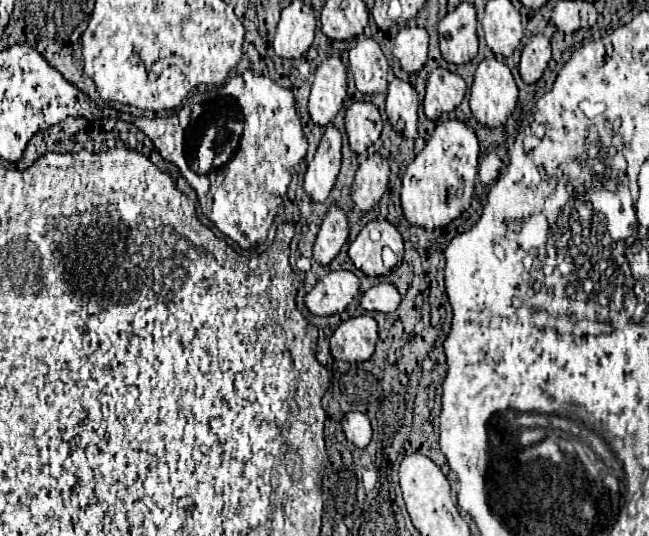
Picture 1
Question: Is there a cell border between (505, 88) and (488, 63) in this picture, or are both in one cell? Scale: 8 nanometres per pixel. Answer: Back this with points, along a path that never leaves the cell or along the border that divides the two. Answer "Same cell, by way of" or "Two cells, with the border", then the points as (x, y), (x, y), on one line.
Same cell, by way of (504, 73)

